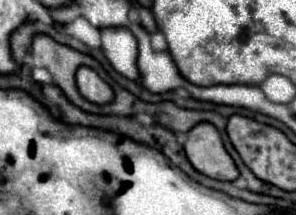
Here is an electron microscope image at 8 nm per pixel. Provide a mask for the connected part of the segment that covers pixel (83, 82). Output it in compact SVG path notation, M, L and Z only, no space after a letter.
M79 67L75 79L77 79L77 89L85 99L99 105L113 101L111 87L91 67Z

